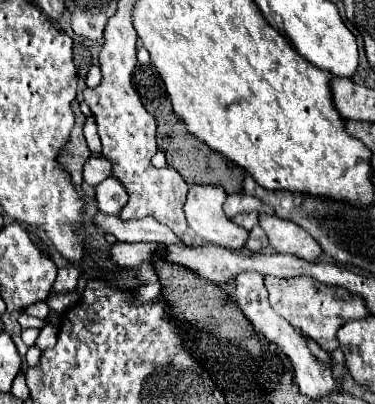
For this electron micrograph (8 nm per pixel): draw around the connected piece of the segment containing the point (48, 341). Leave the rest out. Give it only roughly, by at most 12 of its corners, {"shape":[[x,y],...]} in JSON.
{"shape":[[45,325],[35,345],[41,351],[55,347],[57,327]]}

